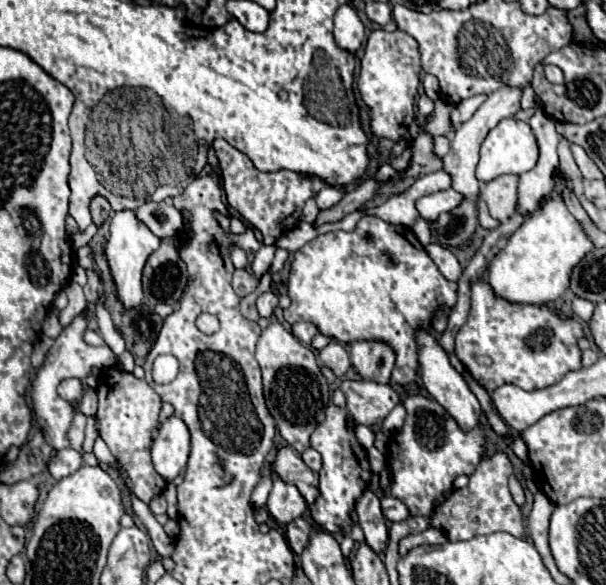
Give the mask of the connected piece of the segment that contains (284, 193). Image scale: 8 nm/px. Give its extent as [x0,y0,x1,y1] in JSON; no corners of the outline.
[214,139,326,245]

